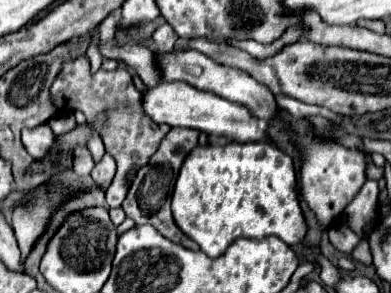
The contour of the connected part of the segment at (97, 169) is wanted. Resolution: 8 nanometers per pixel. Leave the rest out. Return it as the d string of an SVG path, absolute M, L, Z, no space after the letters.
M104 154L104 158L100 162L96 162L96 166L92 170L92 180L94 180L94 184L98 184L98 188L106 190L114 178L114 172L116 172L114 158L110 154Z

